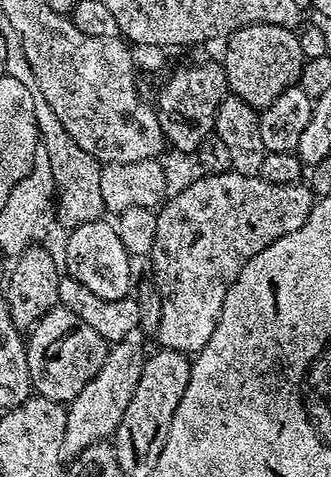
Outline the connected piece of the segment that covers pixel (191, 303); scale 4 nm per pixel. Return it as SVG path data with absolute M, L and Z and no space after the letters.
M234 171L203 175L181 193L170 195L156 213L157 229L151 260L157 268L185 268L185 277L171 281L169 289L161 292L163 318L159 318L156 343L186 354L201 352L211 334L215 334L227 290L231 290L243 266L247 266L252 256L271 246L271 242L291 234L291 230L299 230L299 226L307 222L314 203L313 192L304 183L275 185L260 176L244 176Z

